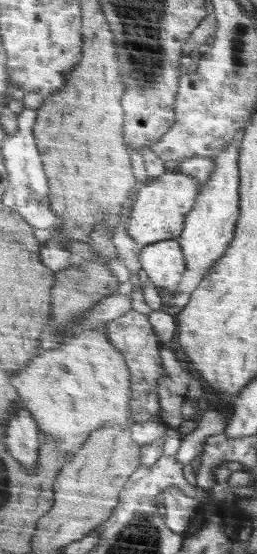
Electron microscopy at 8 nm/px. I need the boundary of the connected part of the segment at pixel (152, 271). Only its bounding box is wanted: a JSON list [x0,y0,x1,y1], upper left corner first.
[139,239,188,291]

